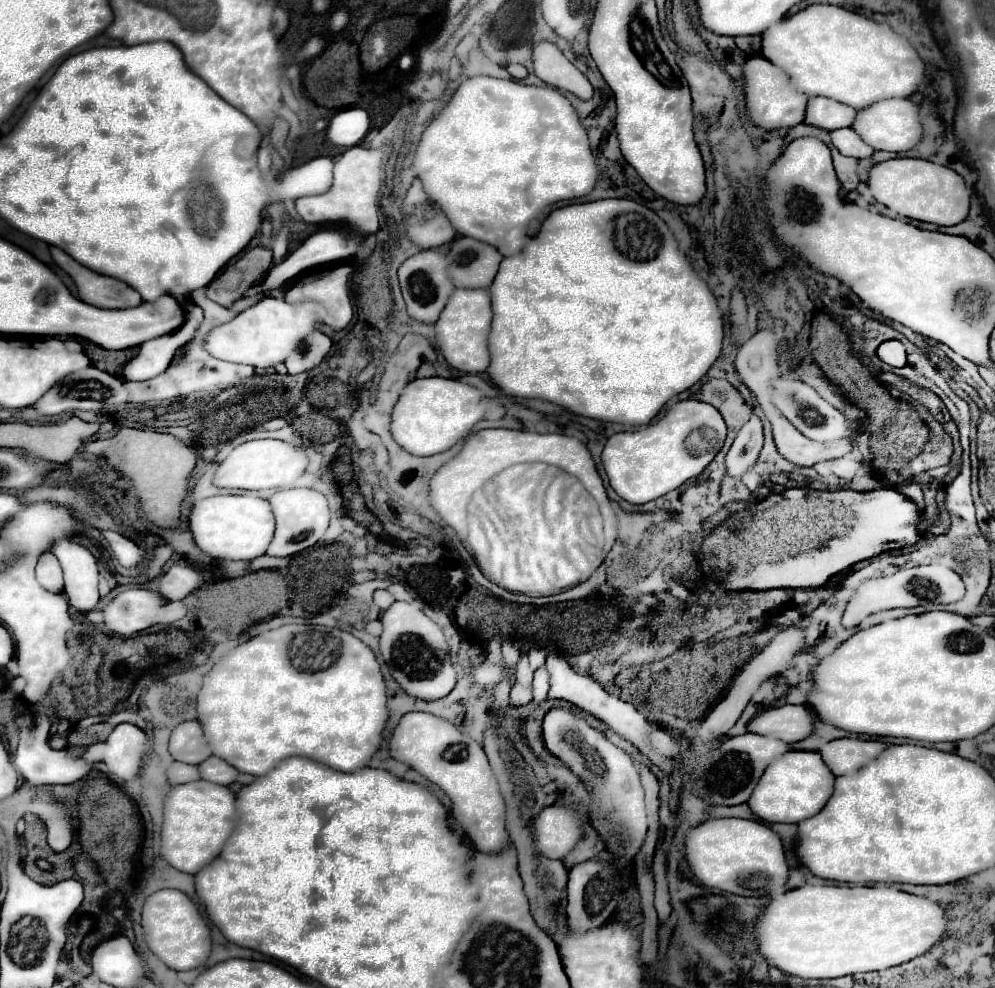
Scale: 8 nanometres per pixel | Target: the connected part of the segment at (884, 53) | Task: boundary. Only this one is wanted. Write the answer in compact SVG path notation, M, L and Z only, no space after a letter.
M813 4L791 18L777 22L763 32L763 56L791 76L791 84L809 96L827 96L861 110L871 102L887 98L909 98L925 78L925 62L907 38L893 32L887 24L879 24L863 14L845 10L841 6Z

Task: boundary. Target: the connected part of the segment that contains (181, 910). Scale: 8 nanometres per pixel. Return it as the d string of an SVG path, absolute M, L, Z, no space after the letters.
M159 890L145 900L143 934L149 950L173 970L193 970L211 956L211 928L201 916L197 904L181 890Z

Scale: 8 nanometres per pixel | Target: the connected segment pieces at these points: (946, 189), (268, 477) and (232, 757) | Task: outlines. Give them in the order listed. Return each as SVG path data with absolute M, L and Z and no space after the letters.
M895 158L873 166L867 184L875 200L885 204L889 210L905 218L931 222L937 226L955 226L963 222L969 214L973 194L973 190L965 184L963 176L959 176L955 170L915 158Z
M253 440L237 446L217 468L213 482L223 488L243 488L243 490L265 490L265 488L285 488L293 484L305 470L309 458L303 448L297 448L283 440Z
M281 626L277 630L251 638L249 642L227 652L211 668L197 696L197 720L203 724L215 756L227 760L237 770L255 776L267 774L289 756L305 756L341 772L355 772L369 764L369 760L379 750L381 734L389 718L387 684L373 650L365 642L337 628L333 628L331 632L347 642L343 642L339 660L327 670L293 670L291 654L287 654L287 646L291 646L291 634L295 634L293 626L287 626L287 630L283 630Z

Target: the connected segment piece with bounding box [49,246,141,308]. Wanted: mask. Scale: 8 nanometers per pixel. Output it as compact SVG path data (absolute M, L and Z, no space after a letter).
M51 246L51 256L59 268L63 268L77 284L79 298L87 304L93 304L97 308L131 308L141 304L139 292L135 292L129 284L101 276L81 264L77 264L69 254L63 250Z

